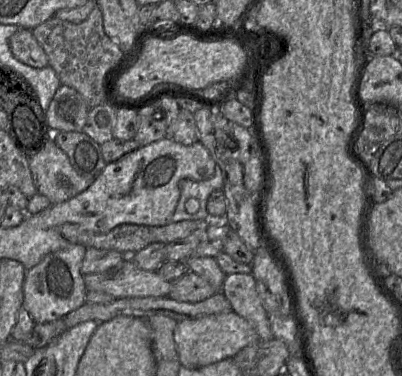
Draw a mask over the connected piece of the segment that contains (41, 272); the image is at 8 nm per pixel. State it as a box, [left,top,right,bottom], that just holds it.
[23,244,86,324]

